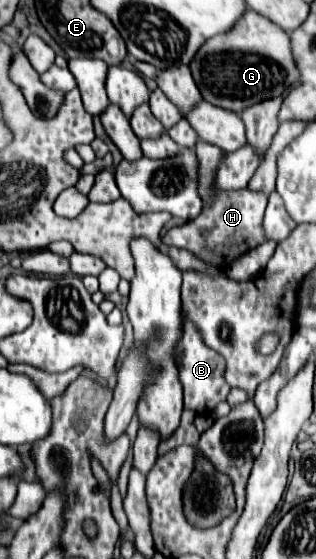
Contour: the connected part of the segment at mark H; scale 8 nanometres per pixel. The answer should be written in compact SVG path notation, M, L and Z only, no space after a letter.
M199 142L195 146L195 152L199 154L199 180L201 180L199 194L203 198L203 212L195 220L187 222L183 226L171 228L163 236L163 242L167 246L185 248L209 264L221 266L221 264L227 264L227 262L239 258L243 252L257 248L259 244L265 242L263 228L261 228L263 212L265 212L265 198L263 198L263 194L251 194L251 190L247 190L247 188L237 190L237 192L213 194L211 182L213 182L217 164L223 158L223 150L215 150L215 146L207 146L205 142Z

